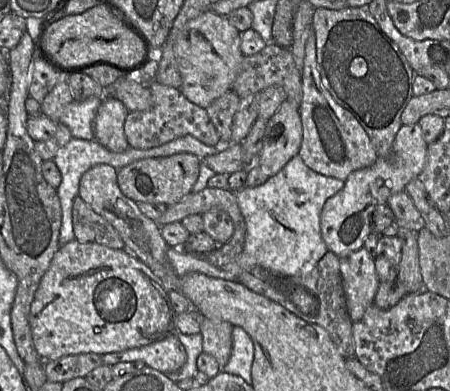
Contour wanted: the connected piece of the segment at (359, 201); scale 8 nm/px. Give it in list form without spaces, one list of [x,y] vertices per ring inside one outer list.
[[[418,123],[403,125],[393,143],[392,160],[378,157],[372,166],[356,170],[348,176],[344,187],[325,202],[321,212],[321,234],[329,251],[341,258],[363,247],[365,238],[371,232],[374,210],[386,204],[393,194],[404,191],[406,185],[418,177],[426,165],[427,148]]]

